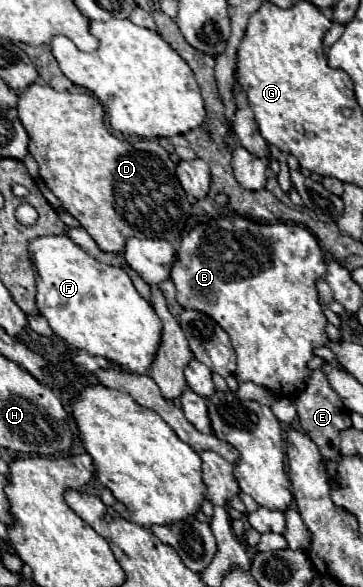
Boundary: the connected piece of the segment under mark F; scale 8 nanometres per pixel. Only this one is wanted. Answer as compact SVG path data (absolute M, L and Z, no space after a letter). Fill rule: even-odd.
M68 236L34 238L28 244L28 250L36 268L36 286L38 286L36 304L40 314L48 320L54 334L58 334L70 348L84 348L92 356L104 356L128 372L146 374L160 344L162 322L156 316L152 304L136 292L128 274L118 266L94 260L90 254L78 248Z

